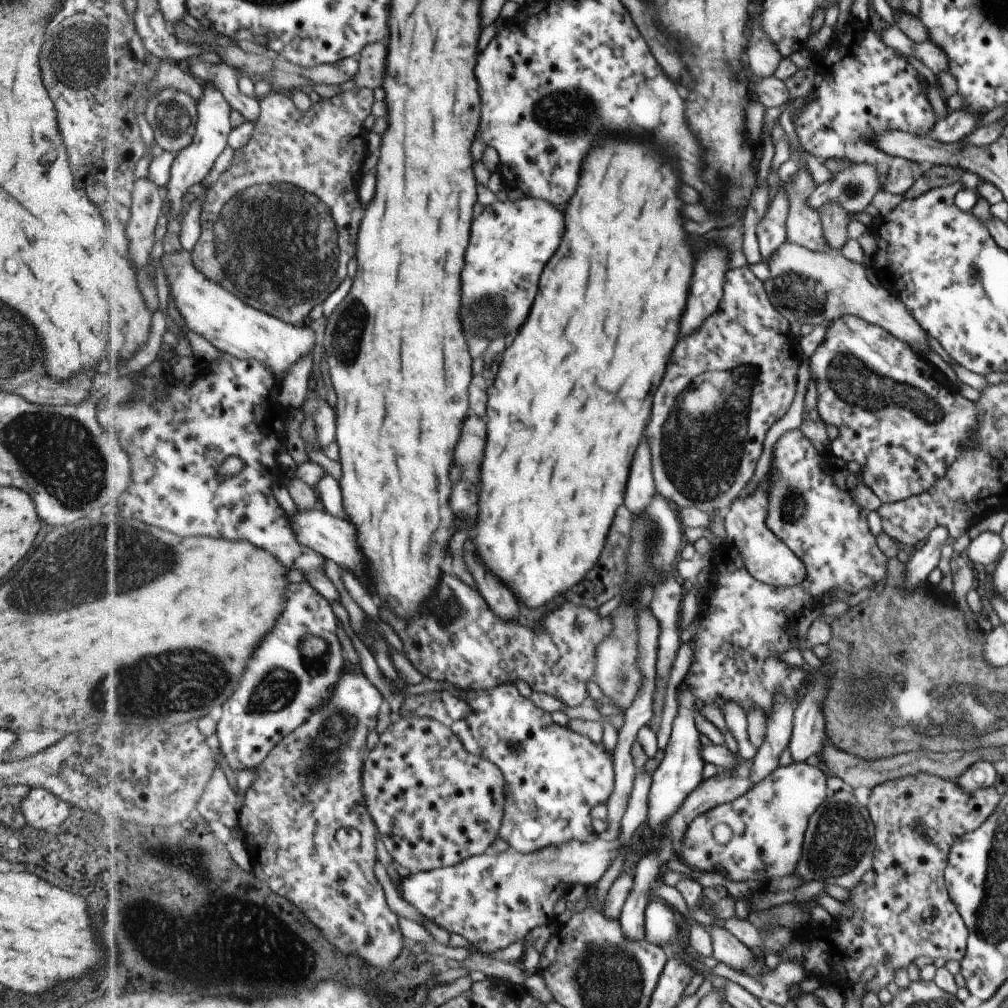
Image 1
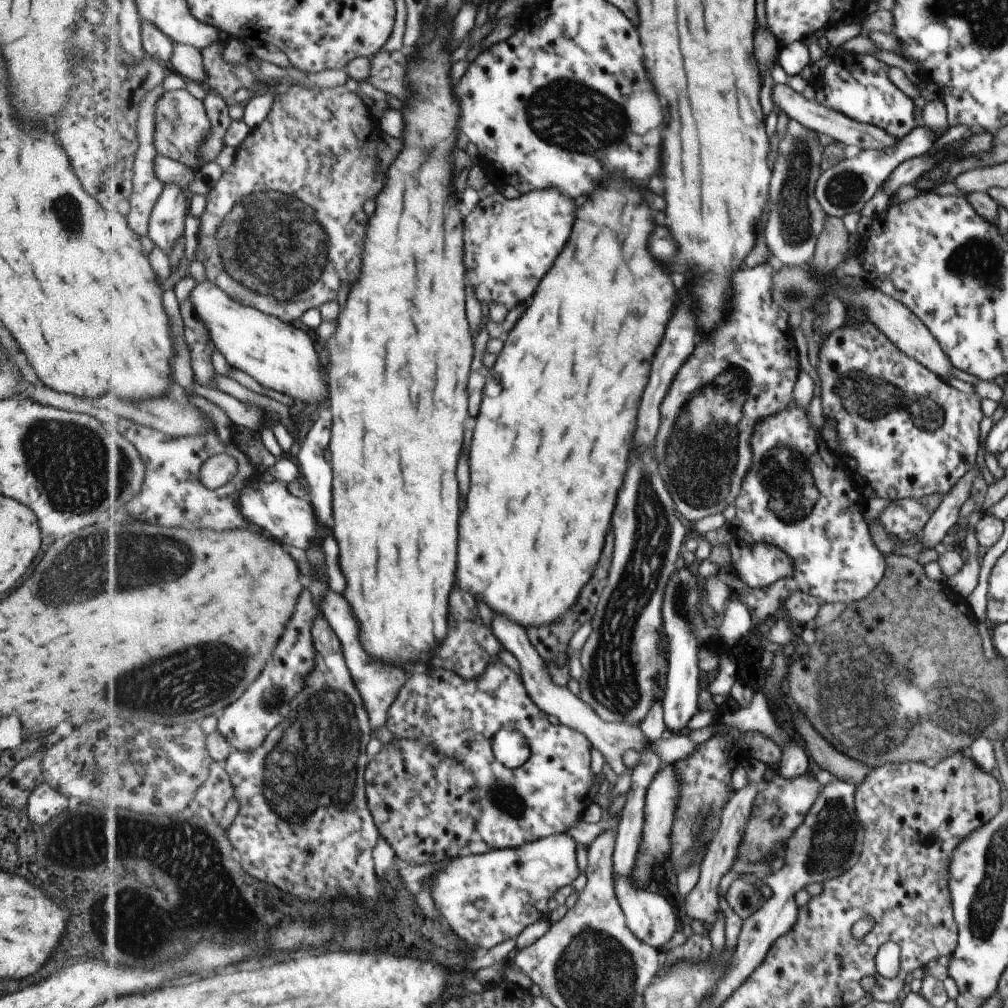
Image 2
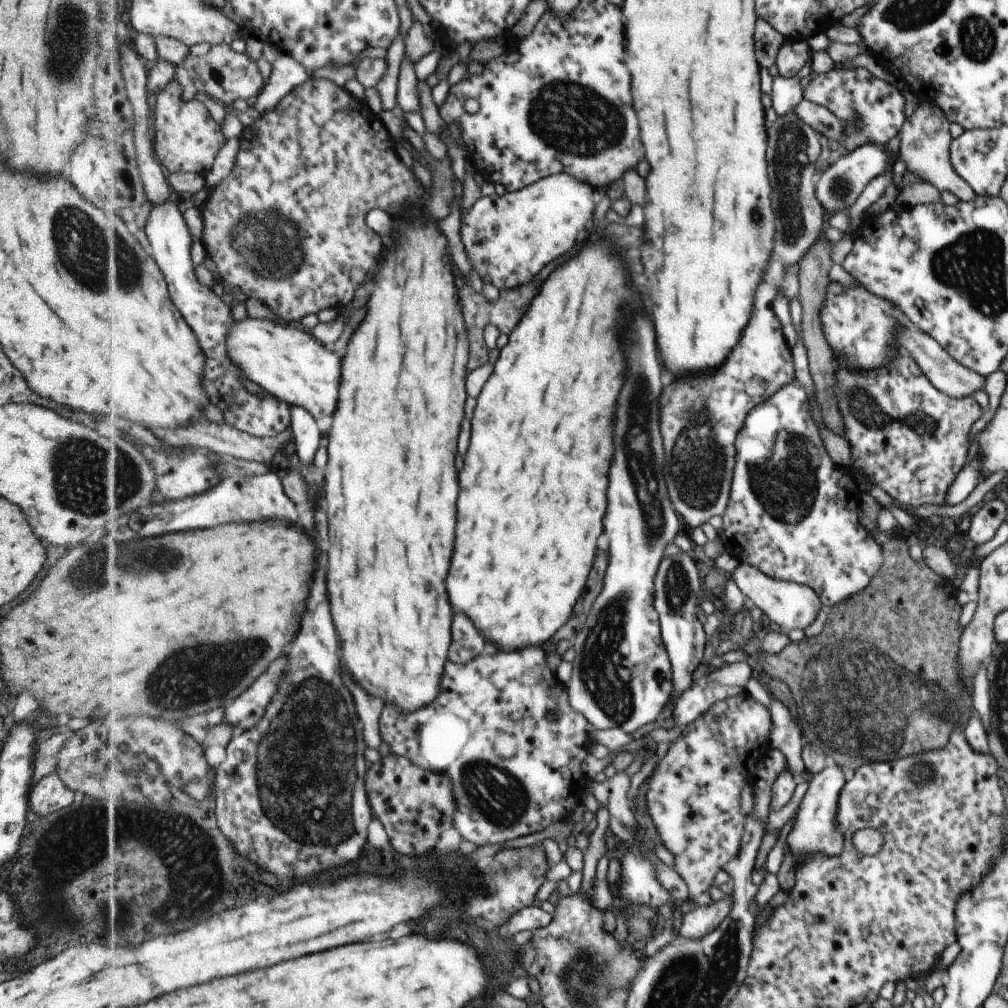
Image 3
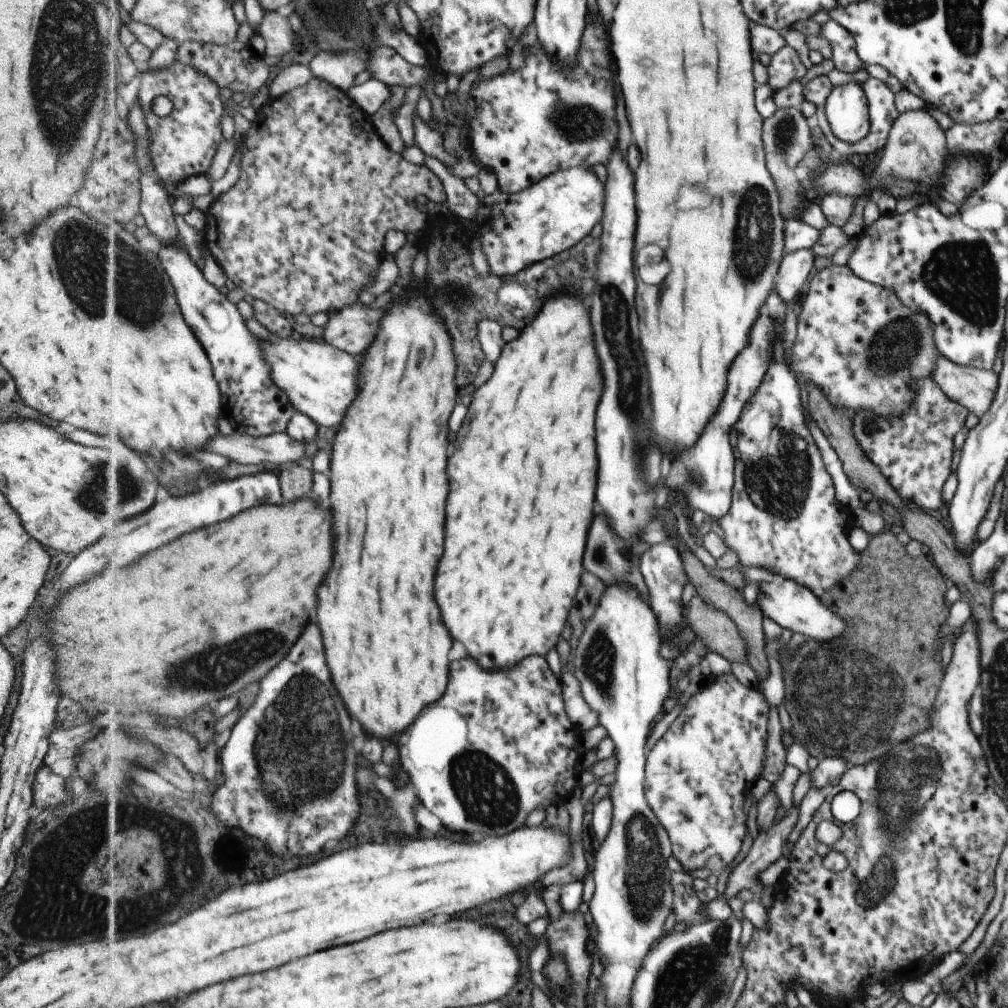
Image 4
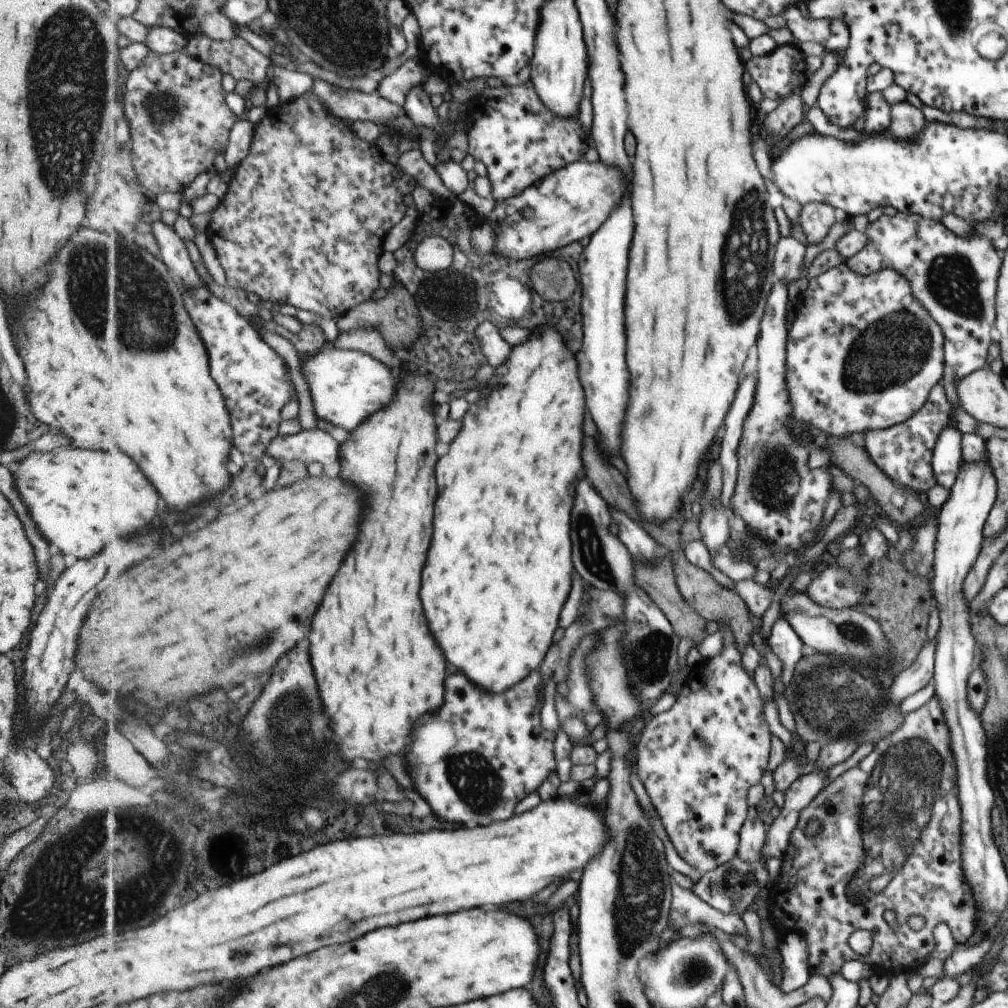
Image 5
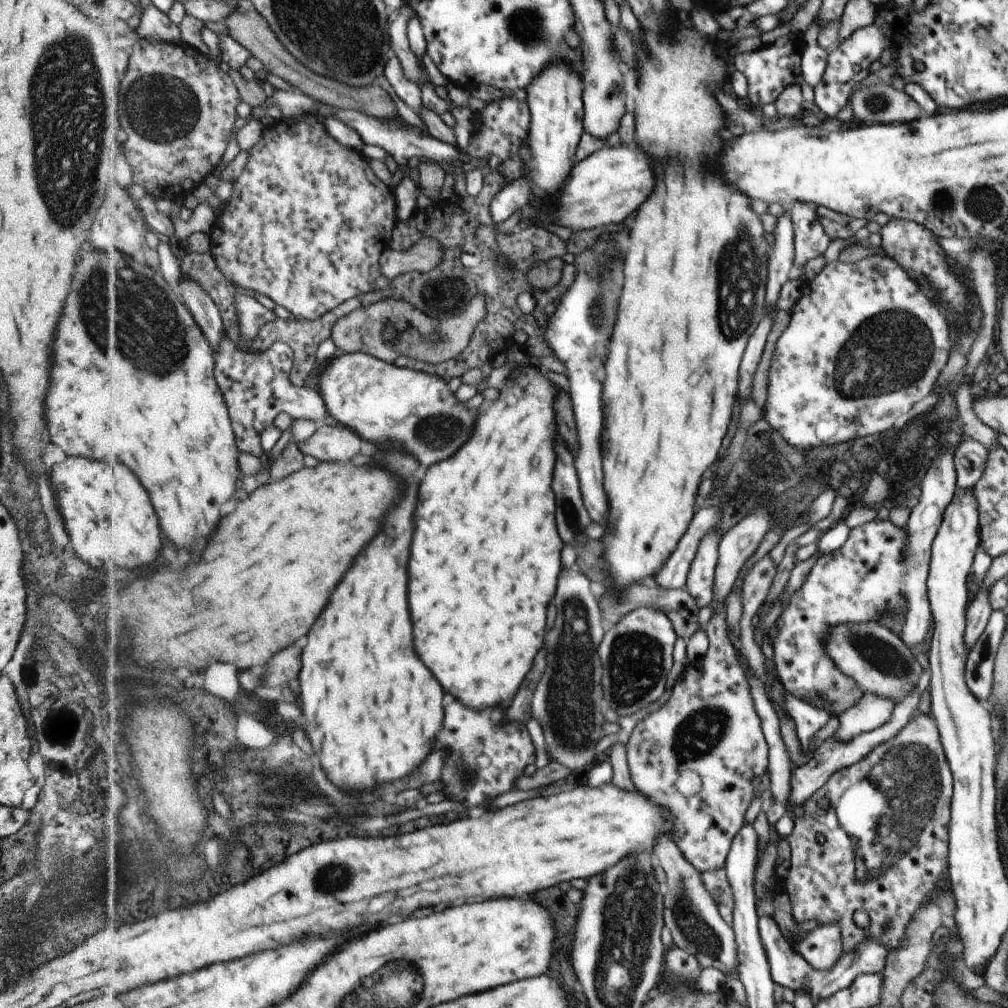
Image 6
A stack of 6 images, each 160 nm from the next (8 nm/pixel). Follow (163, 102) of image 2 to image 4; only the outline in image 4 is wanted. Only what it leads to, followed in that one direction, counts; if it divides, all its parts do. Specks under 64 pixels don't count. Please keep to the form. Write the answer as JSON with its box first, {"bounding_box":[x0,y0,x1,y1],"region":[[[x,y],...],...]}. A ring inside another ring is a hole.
{"bounding_box":[131,60,233,197],"region":[[[175,60],[169,68],[143,68],[138,82],[131,89],[145,114],[153,168],[172,197],[185,180],[209,173],[213,160],[225,141],[221,132],[221,120],[231,116],[233,108],[223,100],[219,89],[218,80],[213,81],[206,73],[183,64],[181,60]],[[158,96],[167,96],[174,105],[168,117],[159,118],[153,112],[153,100]]]}

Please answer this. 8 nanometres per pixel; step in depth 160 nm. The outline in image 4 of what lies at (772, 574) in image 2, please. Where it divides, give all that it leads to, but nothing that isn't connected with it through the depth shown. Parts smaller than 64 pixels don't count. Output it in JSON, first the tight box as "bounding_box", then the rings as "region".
{"bounding_box":[757,579,843,643],"region":[[[784,579],[781,584],[775,582],[762,582],[759,584],[760,593],[757,601],[763,616],[771,619],[781,629],[789,633],[802,634],[805,638],[810,638],[820,643],[827,642],[829,638],[837,636],[843,630],[843,622],[827,610],[825,604],[819,602],[811,591],[801,584],[796,584],[793,580]]]}

